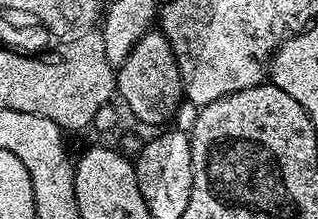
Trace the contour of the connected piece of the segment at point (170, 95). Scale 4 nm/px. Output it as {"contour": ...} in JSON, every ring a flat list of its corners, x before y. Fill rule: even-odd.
{"contour":[[147,32,143,39,139,39,139,43,135,43,131,55,127,55,127,59,116,70,115,93,118,98,125,100,125,105,133,112,134,119,145,125,164,126,174,120,177,107,183,101,183,90,179,67,164,33]]}

